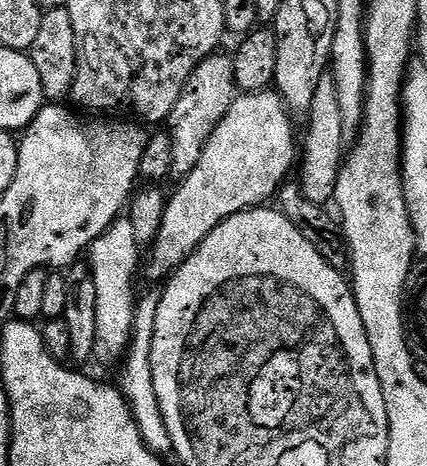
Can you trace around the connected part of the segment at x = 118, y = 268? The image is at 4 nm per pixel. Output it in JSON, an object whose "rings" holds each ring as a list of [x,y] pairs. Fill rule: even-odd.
{"rings":[[[126,216],[119,217],[90,246],[88,265],[96,284],[96,348],[94,358],[102,362],[121,363],[130,344],[134,327],[134,273],[139,273],[140,248],[136,244],[135,231]]]}

